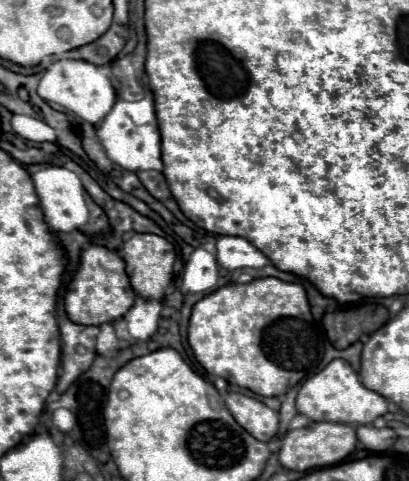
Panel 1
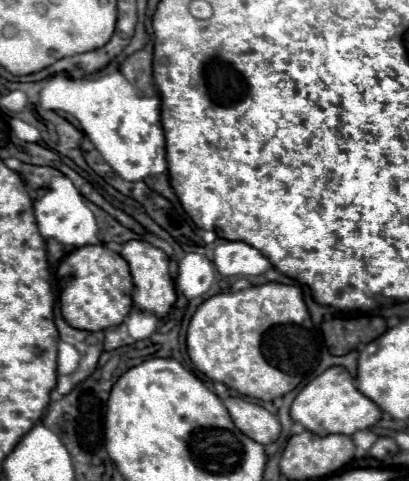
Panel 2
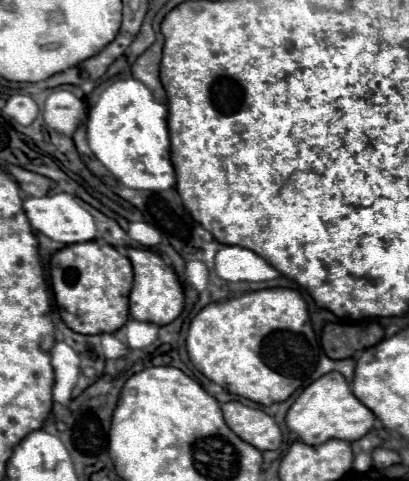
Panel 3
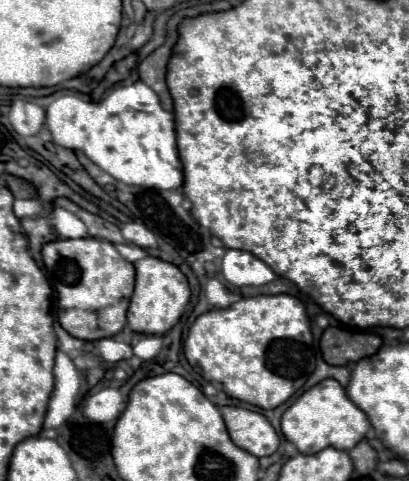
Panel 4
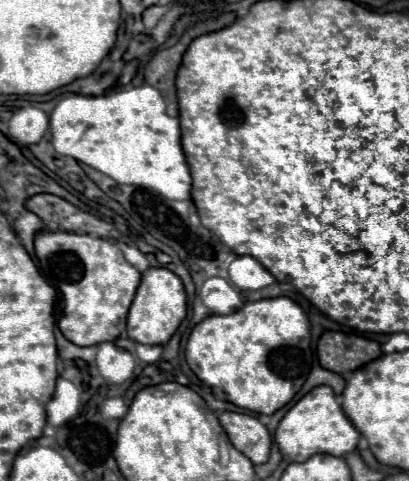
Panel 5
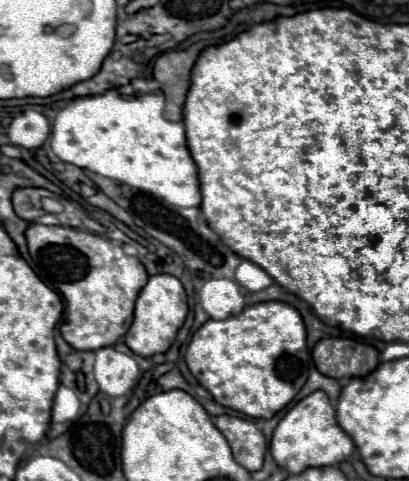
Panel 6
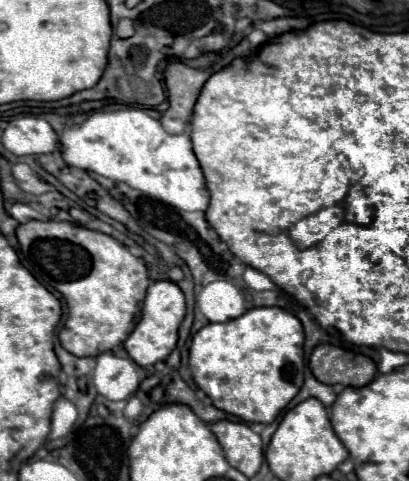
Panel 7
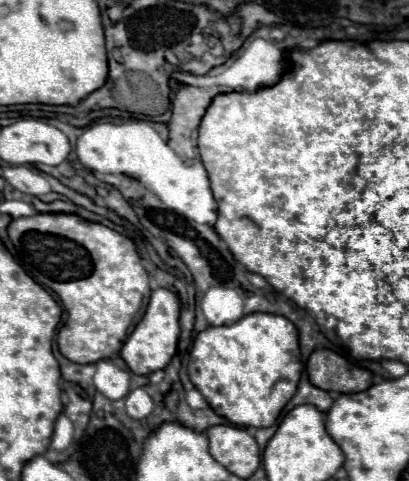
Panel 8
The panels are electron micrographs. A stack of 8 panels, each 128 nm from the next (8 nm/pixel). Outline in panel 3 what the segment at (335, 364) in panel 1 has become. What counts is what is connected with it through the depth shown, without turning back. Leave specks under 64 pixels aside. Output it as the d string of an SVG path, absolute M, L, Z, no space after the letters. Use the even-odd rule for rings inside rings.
M328 372L314 380L310 386L306 386L296 402L290 406L286 414L286 424L292 432L300 436L302 442L310 446L324 444L330 438L340 438L346 442L354 442L362 438L372 426L374 426L374 412L366 408L350 390L348 382L340 372Z

